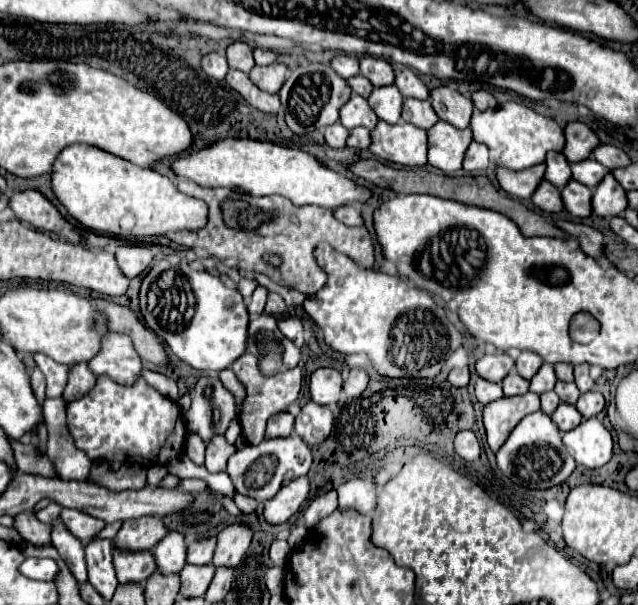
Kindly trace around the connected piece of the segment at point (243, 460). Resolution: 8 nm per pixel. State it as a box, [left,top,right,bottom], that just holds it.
[227,435,311,501]

